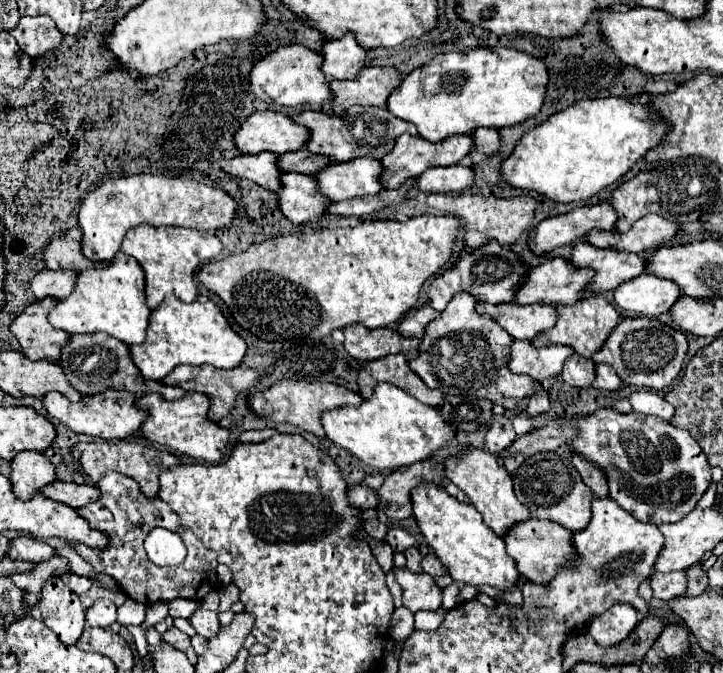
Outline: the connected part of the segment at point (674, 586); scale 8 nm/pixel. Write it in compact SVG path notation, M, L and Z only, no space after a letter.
M654 572L652 578L652 590L654 590L654 598L660 600L672 600L678 596L684 596L686 590L686 572Z

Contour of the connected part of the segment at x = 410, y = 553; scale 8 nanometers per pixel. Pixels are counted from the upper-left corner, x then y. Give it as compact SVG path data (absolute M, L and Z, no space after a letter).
M416 546L408 548L408 550L404 552L404 556L406 556L406 566L408 566L408 570L412 570L412 572L422 572L422 566L420 566L422 554L420 554L420 550L418 550Z

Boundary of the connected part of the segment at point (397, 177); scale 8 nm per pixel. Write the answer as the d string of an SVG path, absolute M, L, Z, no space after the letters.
M402 134L392 152L386 154L382 158L382 166L384 166L384 186L386 188L400 188L410 176L420 176L426 168L430 166L452 166L458 164L464 156L470 154L470 150L474 148L474 142L470 136L460 136L460 138L448 138L448 142L428 142L424 138L414 138L410 134Z

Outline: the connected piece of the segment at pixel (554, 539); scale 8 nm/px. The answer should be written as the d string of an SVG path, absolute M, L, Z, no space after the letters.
M534 520L530 522L520 522L516 524L508 534L506 534L506 552L516 560L518 570L524 578L532 580L534 584L546 584L550 582L560 568L572 566L578 556L576 556L576 546L574 546L574 534L554 522L548 520Z

